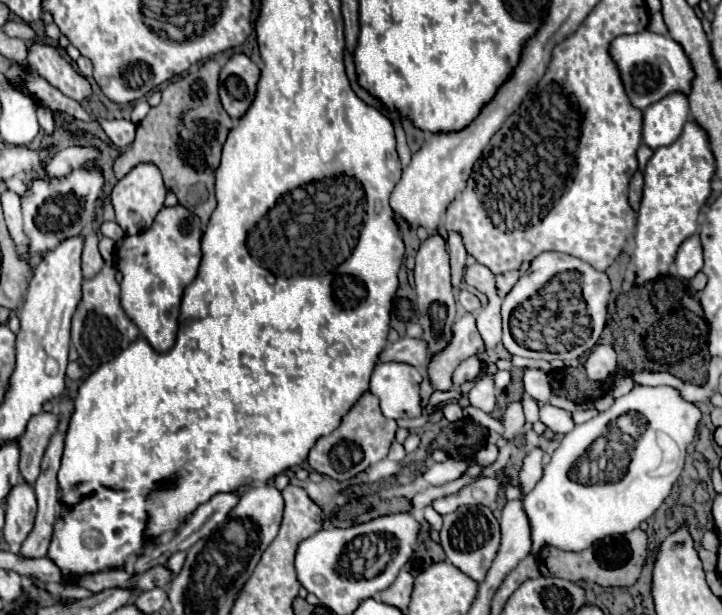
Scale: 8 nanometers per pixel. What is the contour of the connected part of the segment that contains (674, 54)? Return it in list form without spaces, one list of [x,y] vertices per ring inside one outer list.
[[[650,30],[632,36],[620,36],[612,42],[612,58],[618,64],[626,94],[630,96],[632,104],[640,110],[648,108],[650,104],[662,100],[668,94],[682,92],[684,96],[688,96],[692,90],[696,74],[690,64],[690,58],[684,48],[670,36],[654,34]]]

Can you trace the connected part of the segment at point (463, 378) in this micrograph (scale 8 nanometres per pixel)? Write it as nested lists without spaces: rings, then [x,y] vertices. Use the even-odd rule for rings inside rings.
[[[468,358],[464,360],[452,374],[452,388],[454,390],[460,390],[460,386],[468,380],[472,380],[480,370],[480,360],[478,358]]]

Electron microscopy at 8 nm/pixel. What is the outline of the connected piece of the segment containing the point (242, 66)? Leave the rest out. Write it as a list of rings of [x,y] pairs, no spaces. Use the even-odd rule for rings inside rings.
[[[236,54],[220,72],[220,100],[232,120],[240,120],[256,98],[258,66],[244,54]]]

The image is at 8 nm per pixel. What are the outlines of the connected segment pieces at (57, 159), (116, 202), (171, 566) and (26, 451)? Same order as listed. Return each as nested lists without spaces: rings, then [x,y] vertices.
[[[70,146],[60,150],[52,160],[44,164],[46,178],[64,178],[70,174],[74,168],[80,168],[88,162],[92,162],[98,156],[96,148],[84,148],[84,146]]]
[[[144,164],[144,166],[136,166],[126,178],[122,178],[114,188],[112,188],[112,206],[116,210],[116,222],[120,224],[120,228],[128,234],[140,234],[144,230],[148,230],[158,212],[164,208],[164,198],[166,198],[166,188],[160,176],[160,170],[152,164]]]
[[[176,552],[176,554],[172,554],[172,556],[168,558],[168,562],[164,564],[164,568],[168,568],[168,570],[176,576],[176,574],[182,570],[184,558],[186,558],[186,554],[184,554],[184,552]]]
[[[42,412],[36,418],[32,418],[32,422],[28,422],[24,438],[20,438],[20,476],[30,486],[34,486],[36,478],[40,476],[40,462],[50,436],[56,432],[56,426],[56,414]]]

